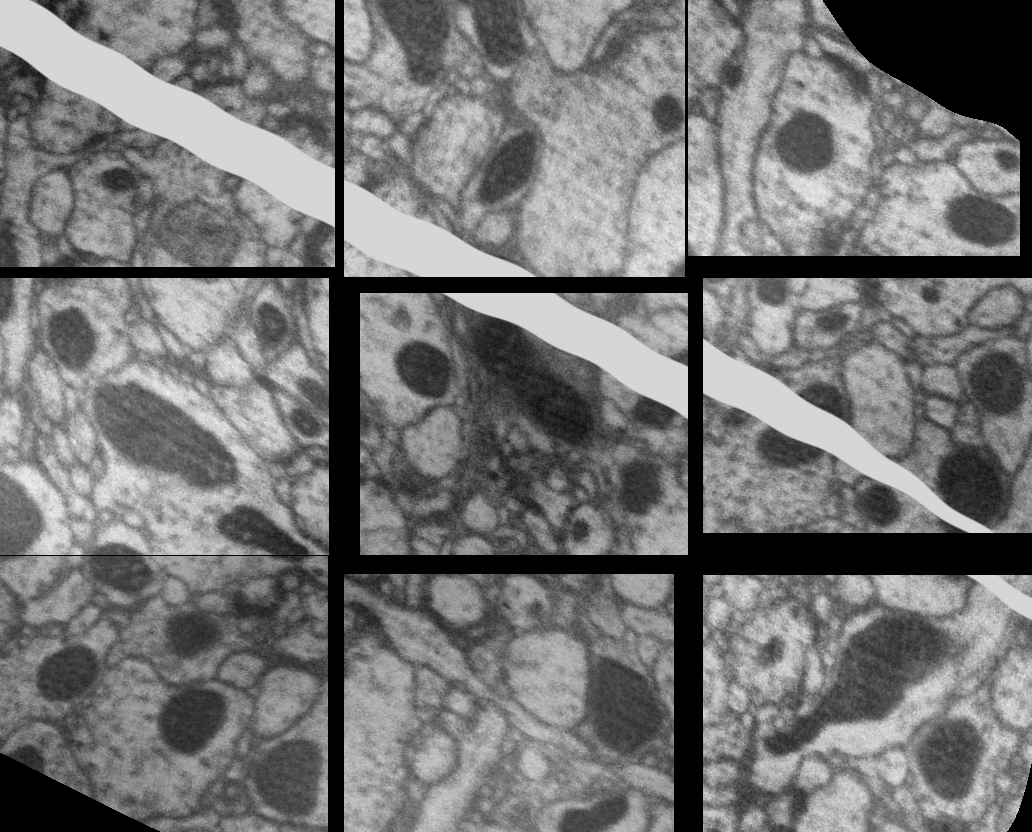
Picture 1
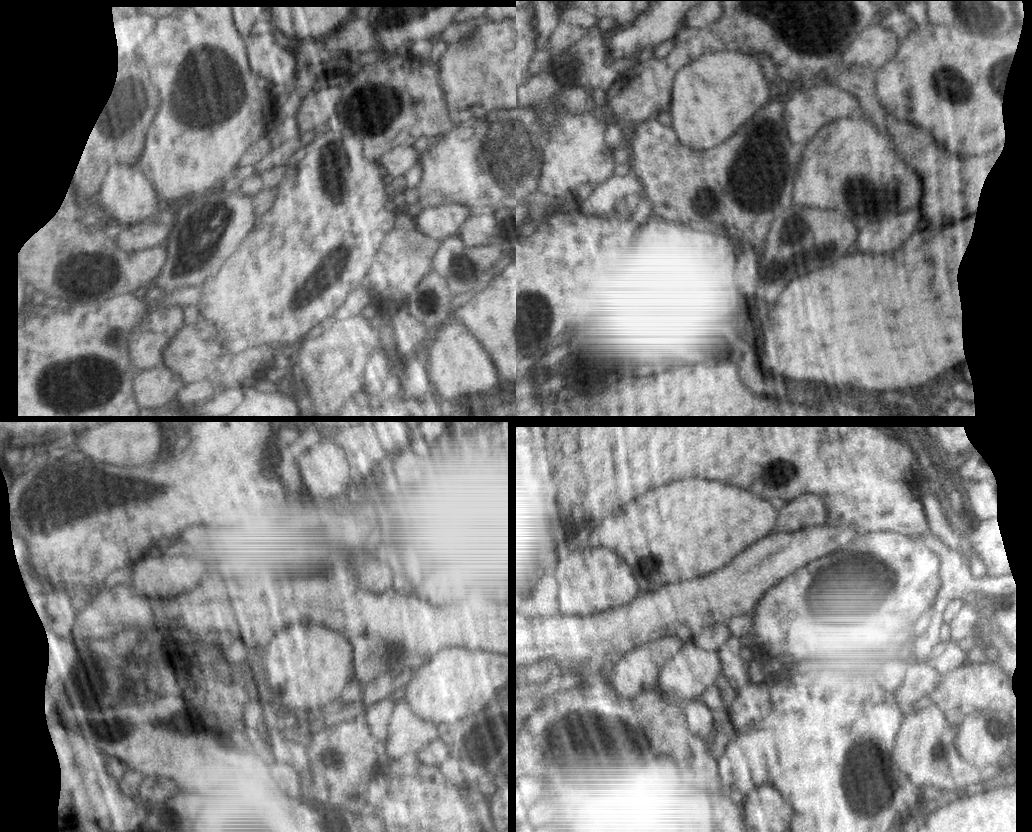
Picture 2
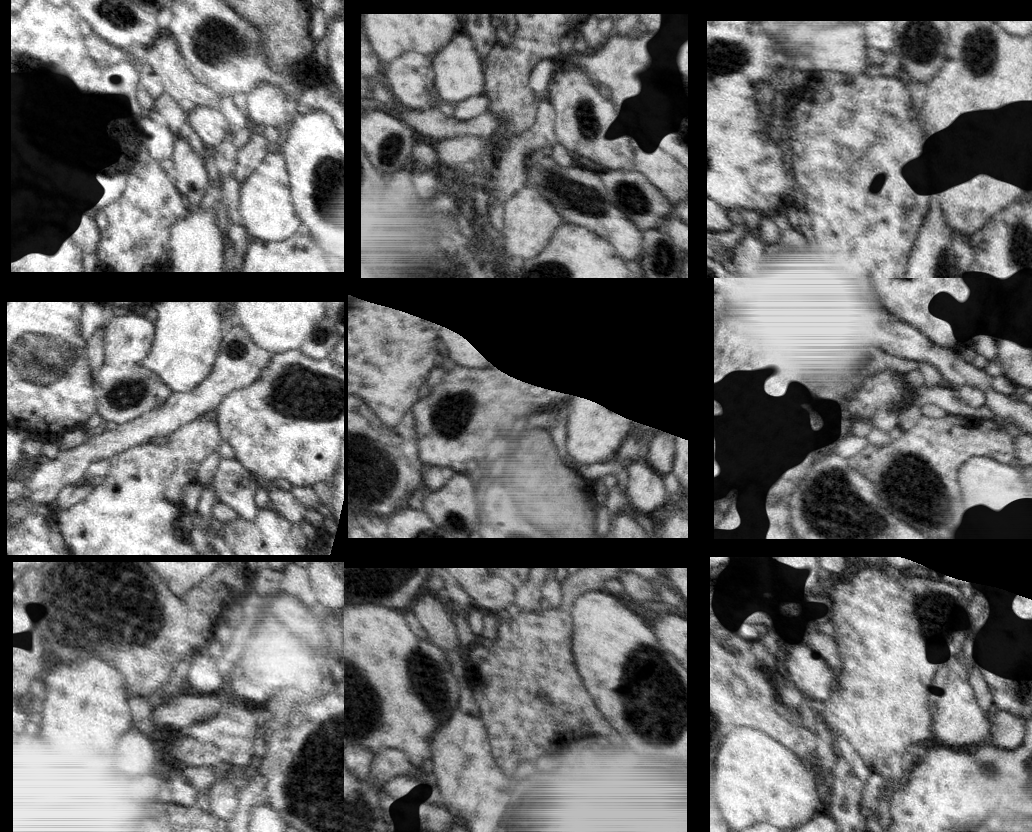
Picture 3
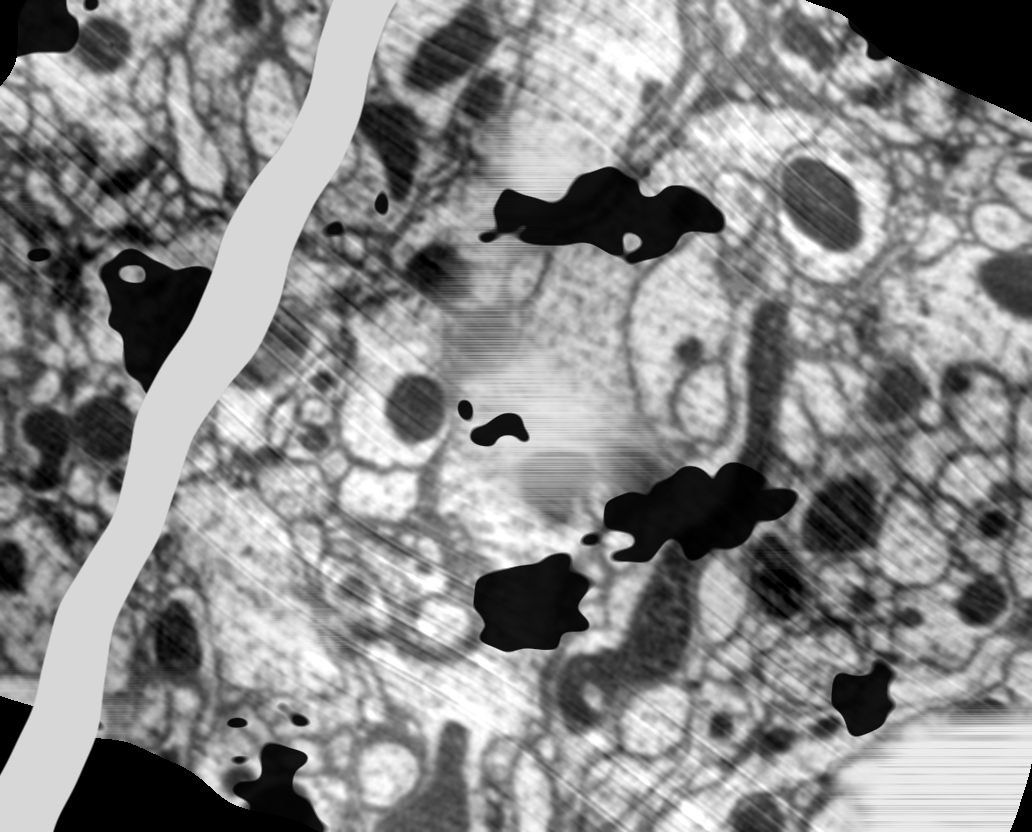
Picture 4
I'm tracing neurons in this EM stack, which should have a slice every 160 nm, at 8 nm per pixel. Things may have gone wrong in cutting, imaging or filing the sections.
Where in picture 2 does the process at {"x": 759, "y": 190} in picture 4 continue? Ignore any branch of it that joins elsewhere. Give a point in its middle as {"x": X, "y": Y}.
{"x": 804, "y": 511}

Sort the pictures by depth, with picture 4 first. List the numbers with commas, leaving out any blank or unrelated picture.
4, 2, 1, 3

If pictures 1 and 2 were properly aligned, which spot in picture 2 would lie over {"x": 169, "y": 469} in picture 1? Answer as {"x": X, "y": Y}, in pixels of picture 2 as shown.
{"x": 311, "y": 218}

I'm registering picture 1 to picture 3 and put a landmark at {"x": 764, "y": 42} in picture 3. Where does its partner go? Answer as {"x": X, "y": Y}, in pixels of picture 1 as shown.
{"x": 897, "y": 298}

